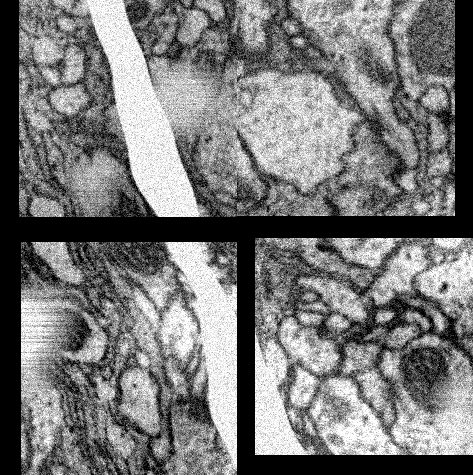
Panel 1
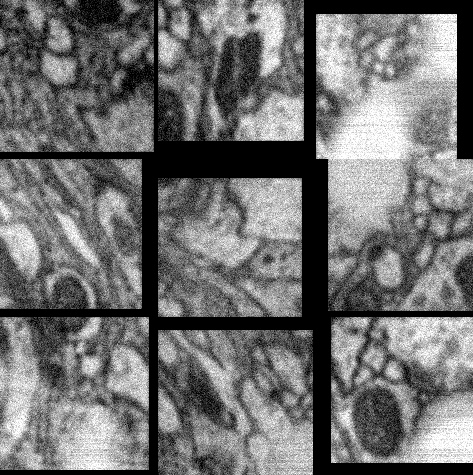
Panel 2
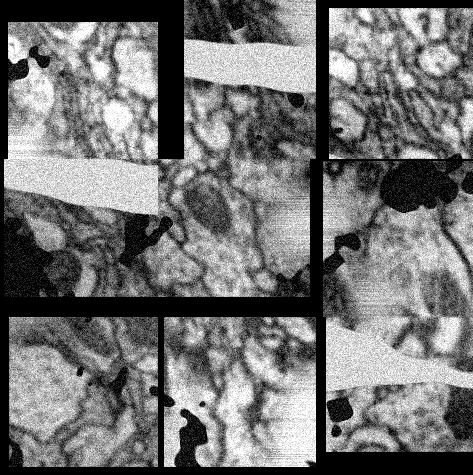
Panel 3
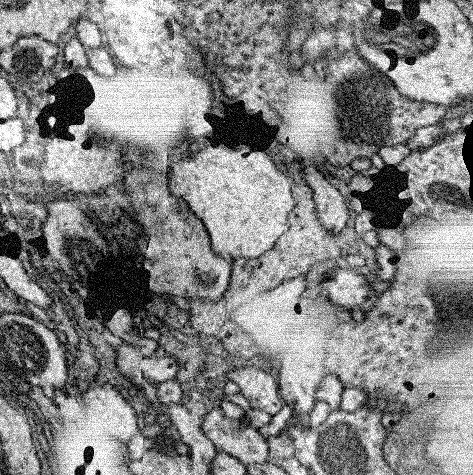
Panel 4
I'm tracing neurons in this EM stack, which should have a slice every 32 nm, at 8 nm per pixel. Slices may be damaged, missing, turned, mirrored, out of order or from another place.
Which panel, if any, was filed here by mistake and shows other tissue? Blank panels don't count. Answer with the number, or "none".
none

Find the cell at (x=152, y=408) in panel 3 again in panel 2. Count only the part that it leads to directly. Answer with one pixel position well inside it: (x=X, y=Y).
(x=420, y=206)

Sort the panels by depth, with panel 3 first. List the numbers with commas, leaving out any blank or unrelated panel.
3, 1, 4, 2

